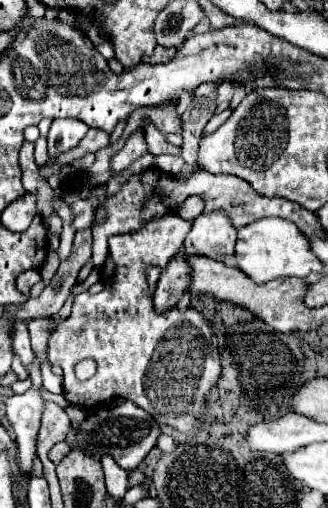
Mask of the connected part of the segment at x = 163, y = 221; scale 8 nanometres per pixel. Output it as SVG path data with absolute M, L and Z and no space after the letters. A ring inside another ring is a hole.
M165 214L163 218L153 218L141 230L129 234L115 234L109 238L109 256L101 272L101 282L105 284L103 292L91 296L83 292L75 298L71 316L59 324L59 328L49 338L49 362L63 368L63 394L71 404L93 406L99 402L109 402L115 398L129 398L141 406L151 416L159 416L159 424L173 426L179 432L199 430L201 422L195 418L195 412L207 404L209 390L217 384L221 374L217 338L207 322L207 318L195 308L187 310L167 310L167 314L157 314L153 310L151 290L145 280L147 266L167 266L169 258L183 248L183 240L191 230L191 220L181 220L175 214ZM91 358L97 362L97 372L89 380L81 382L75 378L75 364Z

